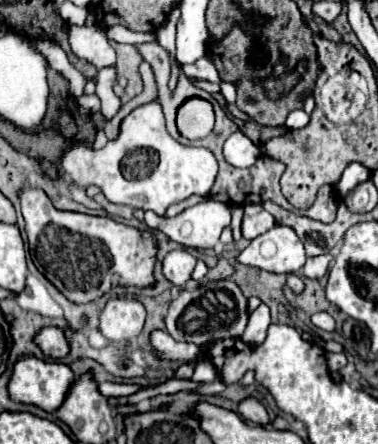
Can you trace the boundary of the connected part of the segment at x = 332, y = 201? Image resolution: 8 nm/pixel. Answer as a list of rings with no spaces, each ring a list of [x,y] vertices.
[[[330,185],[330,187],[322,187],[318,191],[318,197],[314,201],[314,205],[306,211],[296,211],[300,215],[306,215],[310,219],[316,219],[316,221],[322,221],[322,223],[332,223],[336,219],[336,207],[338,207],[338,191]]]

